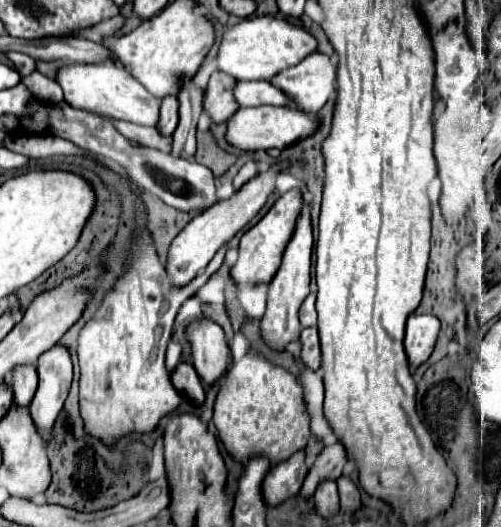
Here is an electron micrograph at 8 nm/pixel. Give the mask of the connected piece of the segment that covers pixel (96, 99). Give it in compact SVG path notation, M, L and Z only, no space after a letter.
M101 60L93 64L65 64L57 70L57 82L63 88L65 102L77 108L95 110L99 114L107 114L119 120L129 120L141 126L155 126L159 120L161 102L155 100L143 86L113 60Z

